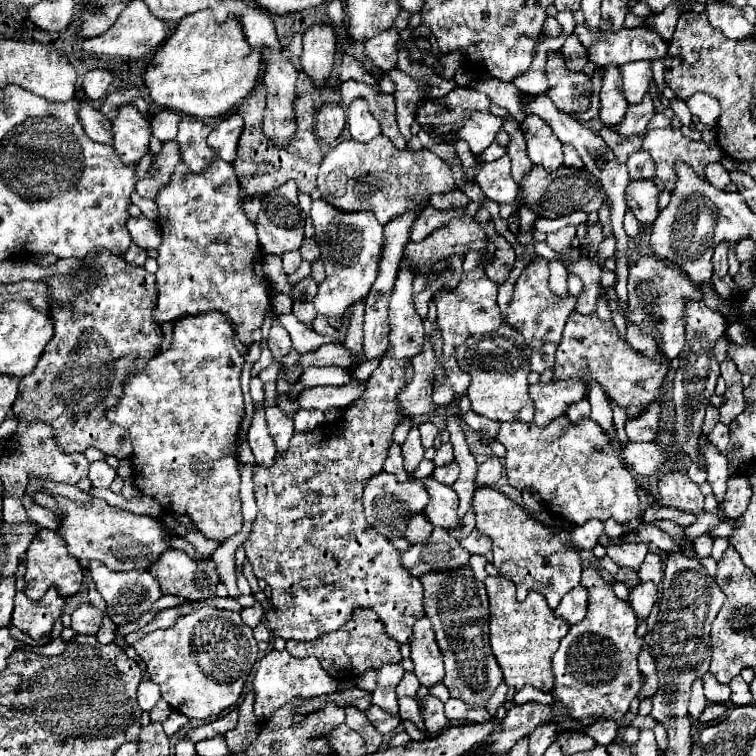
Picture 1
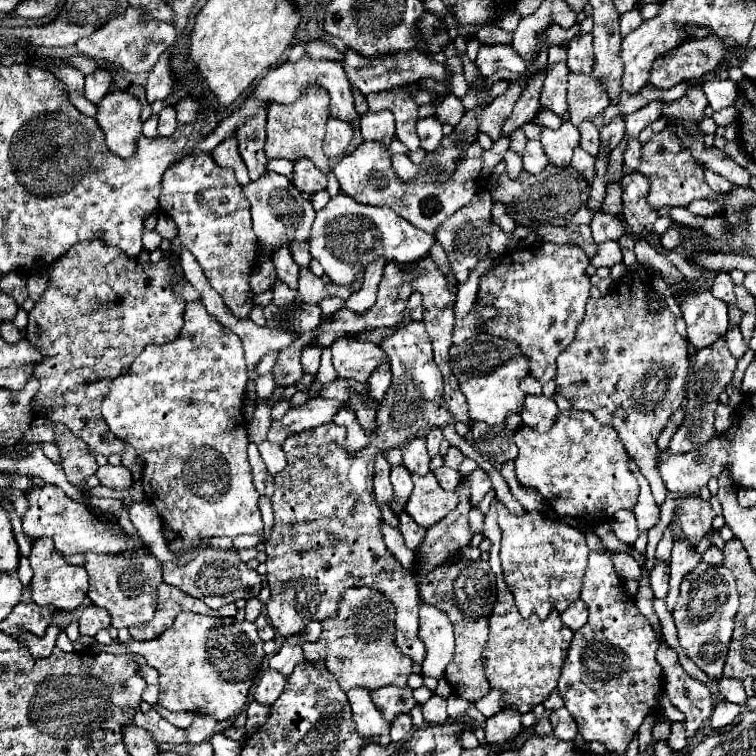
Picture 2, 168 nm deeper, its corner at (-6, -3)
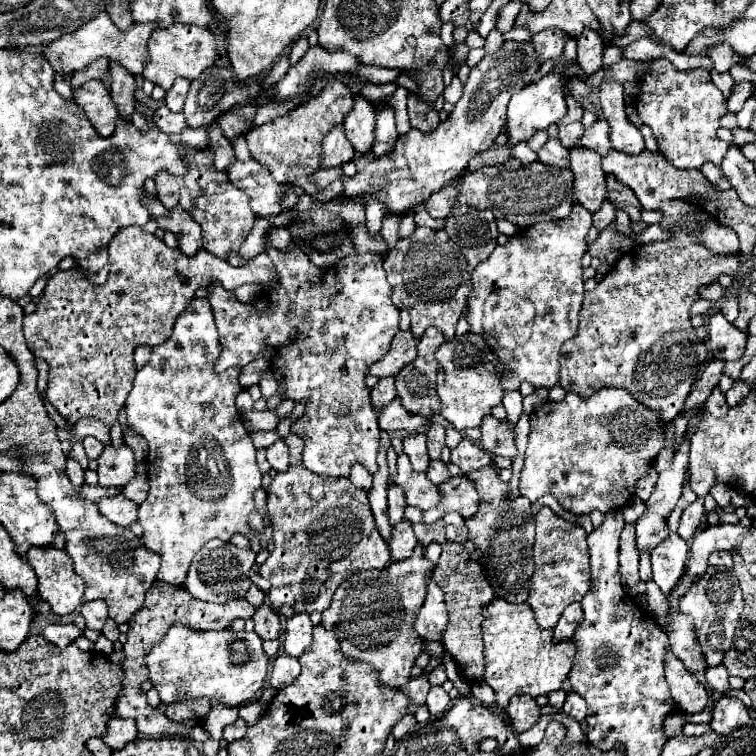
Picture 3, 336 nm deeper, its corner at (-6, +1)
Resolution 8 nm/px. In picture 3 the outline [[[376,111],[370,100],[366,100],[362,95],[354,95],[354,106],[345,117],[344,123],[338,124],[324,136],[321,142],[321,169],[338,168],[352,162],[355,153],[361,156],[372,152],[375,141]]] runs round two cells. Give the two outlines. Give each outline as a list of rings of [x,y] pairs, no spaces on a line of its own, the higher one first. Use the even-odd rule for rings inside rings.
[[[354,95],[354,106],[345,117],[343,129],[355,153],[361,156],[372,152],[375,141],[376,111],[370,100]]]
[[[338,124],[324,136],[321,142],[321,169],[338,168],[352,162],[355,156],[355,149],[347,140],[345,129]]]

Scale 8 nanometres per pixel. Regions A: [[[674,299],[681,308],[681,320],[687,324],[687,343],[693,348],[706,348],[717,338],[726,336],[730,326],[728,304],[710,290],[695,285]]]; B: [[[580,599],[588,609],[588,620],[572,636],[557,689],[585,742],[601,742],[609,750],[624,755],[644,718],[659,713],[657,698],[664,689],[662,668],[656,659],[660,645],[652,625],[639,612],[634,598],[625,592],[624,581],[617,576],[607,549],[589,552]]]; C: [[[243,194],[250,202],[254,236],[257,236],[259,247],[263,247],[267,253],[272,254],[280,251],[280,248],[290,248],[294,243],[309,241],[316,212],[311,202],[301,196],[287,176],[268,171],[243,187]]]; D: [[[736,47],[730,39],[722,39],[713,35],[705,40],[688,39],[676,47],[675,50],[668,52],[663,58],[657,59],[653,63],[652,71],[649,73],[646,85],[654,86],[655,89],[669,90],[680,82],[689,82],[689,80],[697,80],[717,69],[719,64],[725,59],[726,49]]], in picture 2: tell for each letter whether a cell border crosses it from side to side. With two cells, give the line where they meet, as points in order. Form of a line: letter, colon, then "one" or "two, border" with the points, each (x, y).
A: one
B: one
C: one
D: one

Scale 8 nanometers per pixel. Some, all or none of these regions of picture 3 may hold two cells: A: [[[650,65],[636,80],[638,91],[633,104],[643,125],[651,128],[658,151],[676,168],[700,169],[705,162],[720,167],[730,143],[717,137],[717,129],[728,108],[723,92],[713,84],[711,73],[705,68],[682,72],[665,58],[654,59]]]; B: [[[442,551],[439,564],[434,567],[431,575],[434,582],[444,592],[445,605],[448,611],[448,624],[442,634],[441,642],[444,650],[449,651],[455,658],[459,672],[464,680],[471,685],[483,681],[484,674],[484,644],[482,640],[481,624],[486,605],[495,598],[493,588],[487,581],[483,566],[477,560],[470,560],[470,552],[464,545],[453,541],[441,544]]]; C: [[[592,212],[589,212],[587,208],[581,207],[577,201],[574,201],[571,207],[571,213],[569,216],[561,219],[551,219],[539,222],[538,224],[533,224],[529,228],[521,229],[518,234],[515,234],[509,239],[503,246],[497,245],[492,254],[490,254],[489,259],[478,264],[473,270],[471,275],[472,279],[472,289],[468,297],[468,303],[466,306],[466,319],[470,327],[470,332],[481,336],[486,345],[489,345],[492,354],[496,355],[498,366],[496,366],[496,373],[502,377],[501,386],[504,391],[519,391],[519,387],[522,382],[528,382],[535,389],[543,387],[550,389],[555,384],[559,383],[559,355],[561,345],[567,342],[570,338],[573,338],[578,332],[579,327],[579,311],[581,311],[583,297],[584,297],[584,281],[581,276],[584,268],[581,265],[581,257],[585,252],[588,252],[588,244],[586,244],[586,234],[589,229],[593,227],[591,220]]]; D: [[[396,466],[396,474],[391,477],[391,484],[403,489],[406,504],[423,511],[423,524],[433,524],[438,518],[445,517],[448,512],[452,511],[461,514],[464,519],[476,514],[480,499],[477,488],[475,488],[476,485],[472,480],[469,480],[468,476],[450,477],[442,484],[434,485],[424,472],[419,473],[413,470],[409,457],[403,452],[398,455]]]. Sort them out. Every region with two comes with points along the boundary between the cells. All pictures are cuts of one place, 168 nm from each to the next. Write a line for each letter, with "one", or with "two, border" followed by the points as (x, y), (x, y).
A: one
B: one
C: one
D: two, border (438, 485), (439, 502), (435, 507), (423, 511)

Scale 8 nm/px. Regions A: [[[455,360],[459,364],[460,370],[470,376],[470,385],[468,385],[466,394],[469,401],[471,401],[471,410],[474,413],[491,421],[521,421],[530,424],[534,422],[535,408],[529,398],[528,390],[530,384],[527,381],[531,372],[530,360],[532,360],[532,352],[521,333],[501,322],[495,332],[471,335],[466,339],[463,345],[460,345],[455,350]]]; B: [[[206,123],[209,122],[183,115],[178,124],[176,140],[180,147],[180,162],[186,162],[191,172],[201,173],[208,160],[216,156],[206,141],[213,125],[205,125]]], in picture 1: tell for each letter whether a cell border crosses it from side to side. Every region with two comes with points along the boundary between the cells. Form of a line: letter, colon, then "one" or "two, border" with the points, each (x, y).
A: one
B: one

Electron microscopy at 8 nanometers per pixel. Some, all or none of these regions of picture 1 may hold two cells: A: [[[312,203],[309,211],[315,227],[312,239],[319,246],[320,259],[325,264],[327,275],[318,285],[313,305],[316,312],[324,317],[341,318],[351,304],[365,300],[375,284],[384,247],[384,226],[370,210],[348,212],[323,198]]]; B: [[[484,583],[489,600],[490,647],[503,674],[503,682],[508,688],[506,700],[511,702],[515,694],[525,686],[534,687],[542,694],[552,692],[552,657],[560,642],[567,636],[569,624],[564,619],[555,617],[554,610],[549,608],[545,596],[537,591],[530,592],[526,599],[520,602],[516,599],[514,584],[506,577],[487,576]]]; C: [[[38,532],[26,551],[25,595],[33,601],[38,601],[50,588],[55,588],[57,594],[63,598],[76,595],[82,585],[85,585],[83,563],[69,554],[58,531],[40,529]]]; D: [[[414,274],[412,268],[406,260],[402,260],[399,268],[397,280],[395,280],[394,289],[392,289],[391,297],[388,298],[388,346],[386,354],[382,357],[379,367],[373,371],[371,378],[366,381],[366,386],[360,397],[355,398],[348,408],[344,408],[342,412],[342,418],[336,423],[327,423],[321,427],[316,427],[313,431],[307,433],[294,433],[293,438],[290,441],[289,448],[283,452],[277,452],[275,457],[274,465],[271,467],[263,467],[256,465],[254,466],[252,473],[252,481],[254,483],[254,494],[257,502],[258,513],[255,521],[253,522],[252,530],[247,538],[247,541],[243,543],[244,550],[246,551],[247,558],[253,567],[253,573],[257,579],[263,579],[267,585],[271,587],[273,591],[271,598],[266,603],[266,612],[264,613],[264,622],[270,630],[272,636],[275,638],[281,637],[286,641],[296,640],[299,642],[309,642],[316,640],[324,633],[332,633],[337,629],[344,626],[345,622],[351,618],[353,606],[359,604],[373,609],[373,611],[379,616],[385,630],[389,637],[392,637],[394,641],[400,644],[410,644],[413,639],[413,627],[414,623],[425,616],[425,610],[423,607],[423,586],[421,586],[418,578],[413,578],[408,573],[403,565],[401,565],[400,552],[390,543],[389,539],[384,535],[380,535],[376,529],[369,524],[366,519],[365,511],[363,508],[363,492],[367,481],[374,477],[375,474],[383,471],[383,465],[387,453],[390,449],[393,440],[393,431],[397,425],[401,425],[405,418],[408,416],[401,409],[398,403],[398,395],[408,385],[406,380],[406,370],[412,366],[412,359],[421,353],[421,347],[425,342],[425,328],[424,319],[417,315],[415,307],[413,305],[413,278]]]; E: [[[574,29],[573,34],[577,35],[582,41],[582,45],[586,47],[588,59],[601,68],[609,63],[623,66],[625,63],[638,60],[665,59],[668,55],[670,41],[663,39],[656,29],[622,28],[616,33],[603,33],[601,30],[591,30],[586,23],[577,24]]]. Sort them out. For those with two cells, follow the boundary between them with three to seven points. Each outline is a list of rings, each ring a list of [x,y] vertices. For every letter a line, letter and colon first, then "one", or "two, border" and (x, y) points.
A: one
B: one
C: one
D: one
E: one

